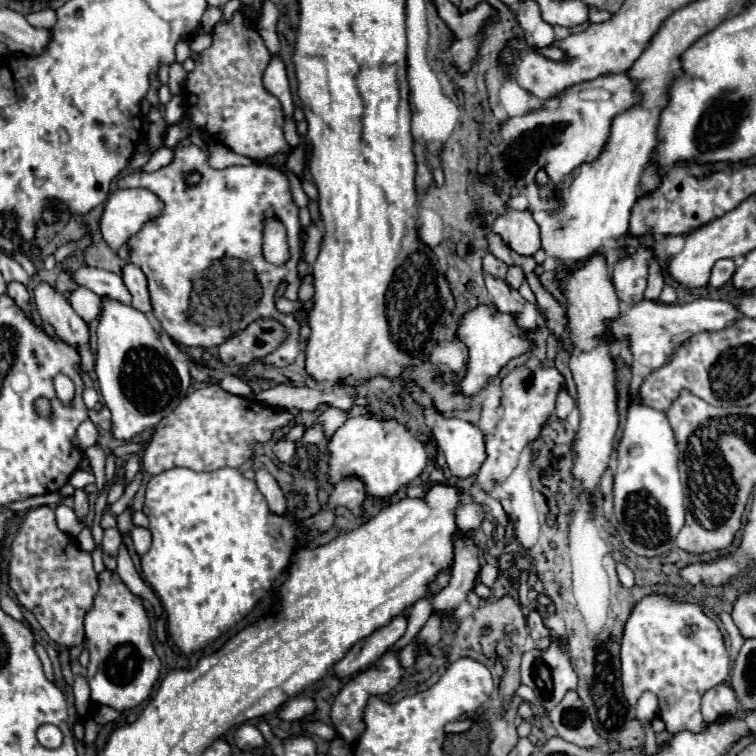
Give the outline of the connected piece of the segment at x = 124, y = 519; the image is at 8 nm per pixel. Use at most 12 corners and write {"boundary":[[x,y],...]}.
{"boundary":[[131,508],[117,516],[117,528],[123,536],[131,534]]}

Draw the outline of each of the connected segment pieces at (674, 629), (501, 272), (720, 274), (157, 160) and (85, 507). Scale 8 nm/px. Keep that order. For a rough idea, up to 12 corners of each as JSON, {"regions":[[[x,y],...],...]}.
{"regions":[[[649,594],[621,638],[629,704],[657,692],[673,736],[701,698],[729,652],[701,606]],[[491,252],[483,258],[483,270],[505,278],[507,264]],[[717,260],[711,270],[713,288],[721,288],[731,280],[733,260]],[[161,146],[151,154],[145,172],[171,164],[175,148]],[[83,490],[73,494],[73,510],[81,522],[89,514],[87,494]]]}

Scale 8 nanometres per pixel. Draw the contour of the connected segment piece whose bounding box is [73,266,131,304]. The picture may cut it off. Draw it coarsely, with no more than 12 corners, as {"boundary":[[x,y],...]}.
{"boundary":[[83,266],[73,272],[79,286],[101,298],[131,302],[119,274]]}

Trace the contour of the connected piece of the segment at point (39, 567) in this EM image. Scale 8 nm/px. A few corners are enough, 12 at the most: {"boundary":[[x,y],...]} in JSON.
{"boundary":[[49,506],[11,542],[9,586],[49,638],[85,642],[89,552]]}

